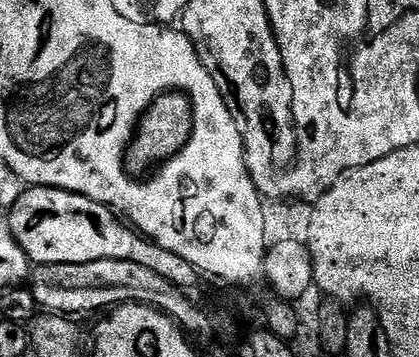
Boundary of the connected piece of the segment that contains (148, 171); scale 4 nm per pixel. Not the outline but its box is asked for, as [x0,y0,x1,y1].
[119,84,196,187]

